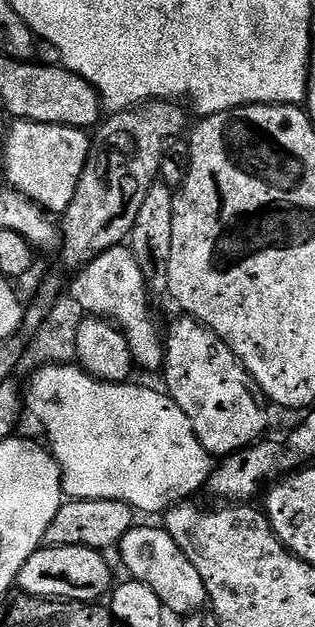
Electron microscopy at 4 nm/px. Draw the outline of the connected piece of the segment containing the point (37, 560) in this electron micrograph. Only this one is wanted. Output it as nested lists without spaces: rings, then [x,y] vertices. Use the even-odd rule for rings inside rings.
[[[50,546],[40,547],[21,566],[17,581],[18,591],[26,596],[42,596],[45,600],[81,600],[99,602],[108,595],[113,587],[111,580],[111,564],[98,548],[82,548],[82,546]]]

